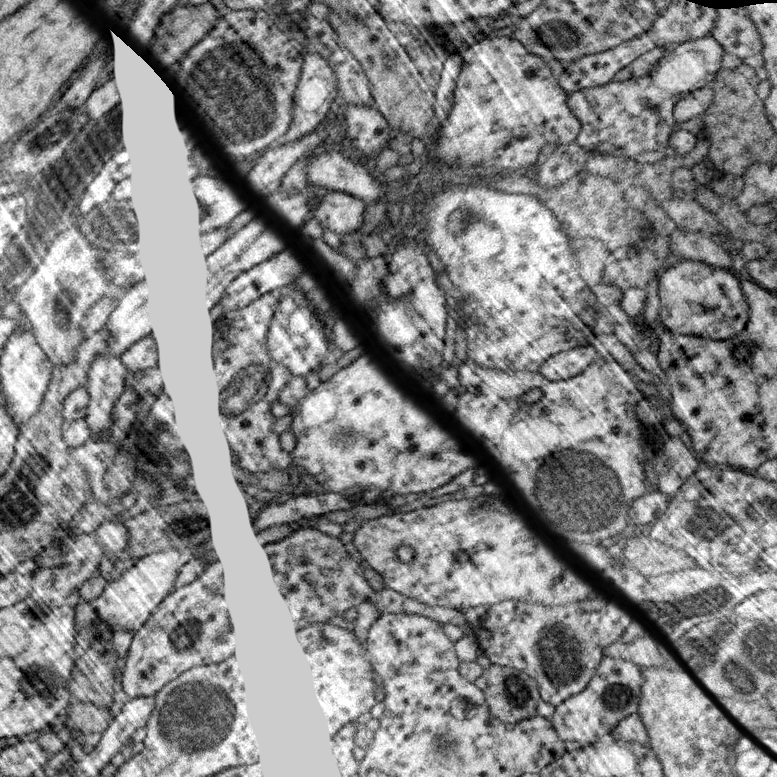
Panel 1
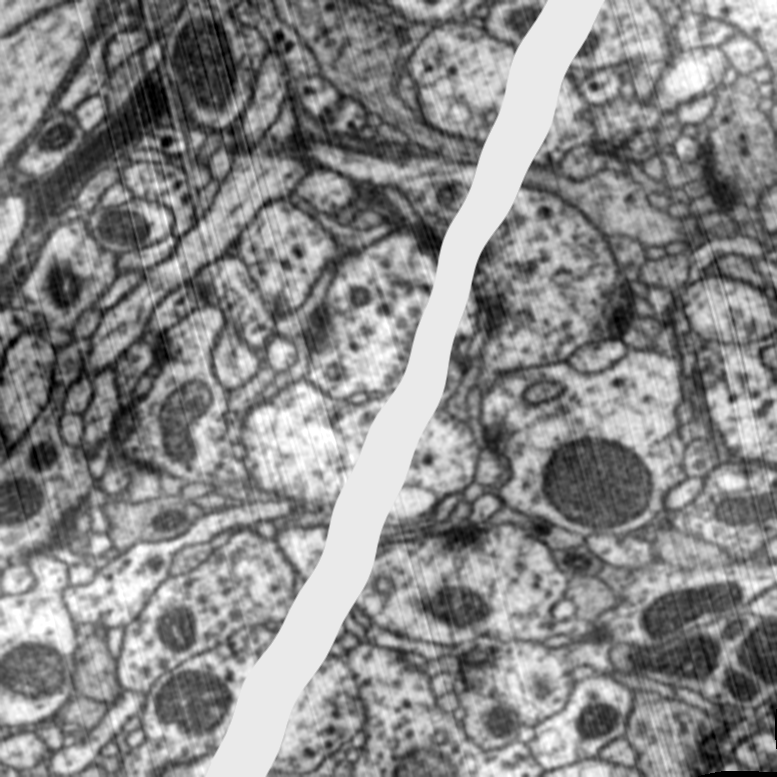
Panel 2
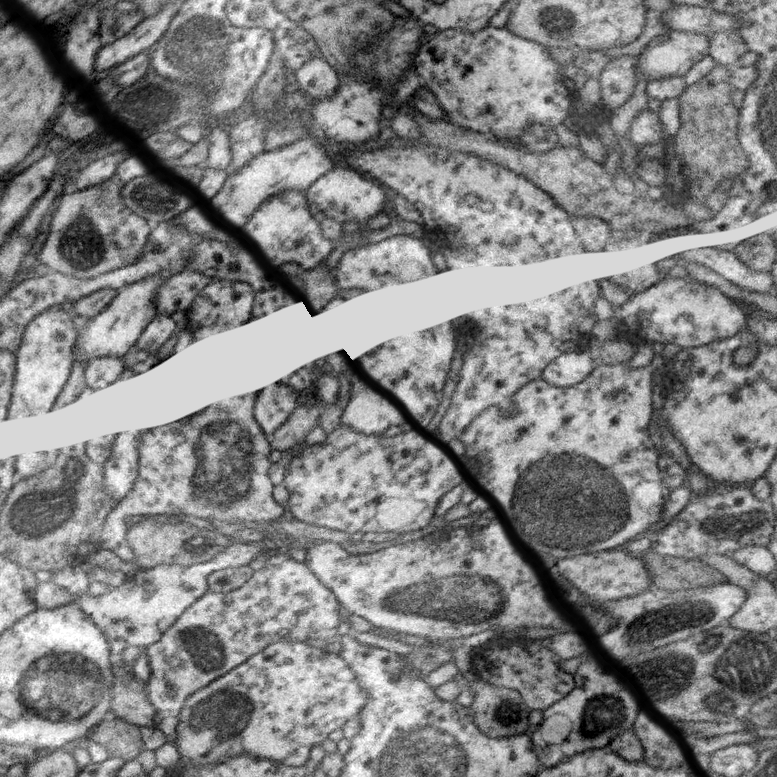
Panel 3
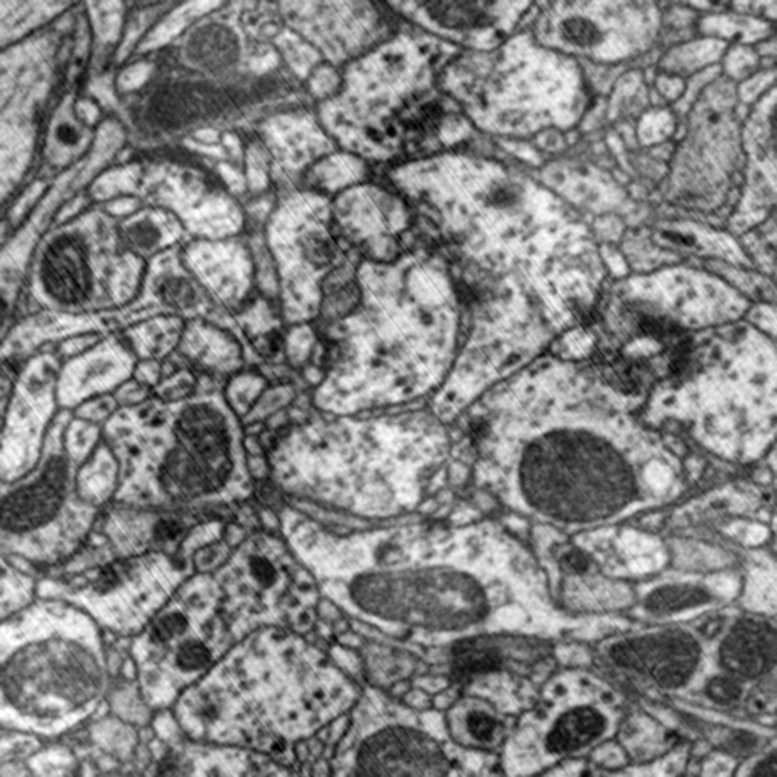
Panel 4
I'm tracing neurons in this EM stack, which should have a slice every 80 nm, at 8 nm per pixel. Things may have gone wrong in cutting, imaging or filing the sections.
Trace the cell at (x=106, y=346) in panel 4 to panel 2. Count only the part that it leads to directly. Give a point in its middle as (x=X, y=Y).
(x=254, y=181)

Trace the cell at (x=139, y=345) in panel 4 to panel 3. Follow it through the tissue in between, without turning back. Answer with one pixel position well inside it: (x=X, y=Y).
(x=176, y=294)

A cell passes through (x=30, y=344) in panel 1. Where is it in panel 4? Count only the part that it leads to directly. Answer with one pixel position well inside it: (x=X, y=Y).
(x=33, y=402)

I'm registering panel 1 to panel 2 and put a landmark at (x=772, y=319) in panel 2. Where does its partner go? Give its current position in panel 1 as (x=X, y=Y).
(x=742, y=310)

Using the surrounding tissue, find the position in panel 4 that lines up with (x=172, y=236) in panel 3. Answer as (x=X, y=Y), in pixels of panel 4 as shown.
(x=160, y=274)

